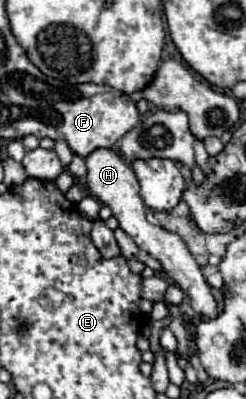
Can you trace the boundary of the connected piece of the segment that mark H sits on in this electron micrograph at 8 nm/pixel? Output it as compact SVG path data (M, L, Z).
M97 148L85 158L85 164L87 164L87 186L89 186L91 196L101 200L105 206L109 206L113 210L113 216L119 220L121 230L125 234L129 234L139 248L147 250L153 258L157 258L163 264L165 278L175 282L191 298L193 310L197 310L199 314L203 314L207 318L217 316L217 302L215 302L215 298L211 294L211 288L209 288L209 284L207 284L207 280L203 276L201 266L193 260L191 252L187 250L185 242L177 234L167 232L167 230L157 228L157 226L147 222L145 204L143 204L143 200L139 196L137 176L135 176L133 168L123 160L119 150Z

